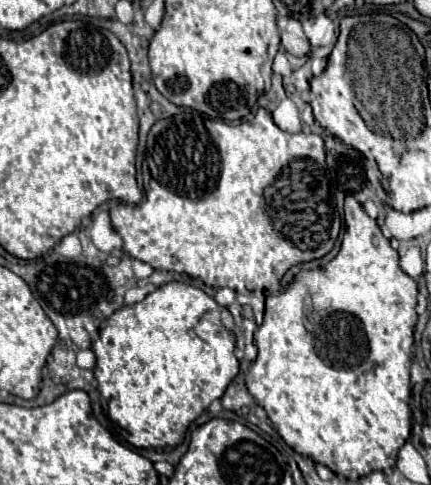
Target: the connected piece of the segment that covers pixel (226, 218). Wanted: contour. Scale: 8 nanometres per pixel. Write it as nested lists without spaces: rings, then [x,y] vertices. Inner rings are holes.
[[[258,109],[256,117],[252,123],[240,123],[240,125],[228,125],[224,121],[206,121],[198,111],[186,111],[178,113],[170,119],[156,121],[148,133],[148,147],[146,147],[146,157],[142,163],[142,175],[144,175],[144,201],[138,205],[124,205],[110,209],[110,219],[112,227],[118,231],[118,235],[124,239],[124,251],[138,259],[148,263],[154,269],[164,269],[164,271],[174,271],[177,273],[188,273],[190,277],[202,279],[206,285],[218,289],[218,287],[230,287],[234,291],[242,291],[244,287],[248,291],[268,291],[276,293],[280,289],[280,281],[284,273],[300,263],[308,263],[314,259],[324,257],[330,253],[338,239],[340,231],[340,215],[336,209],[330,209],[328,205],[328,179],[326,179],[326,151],[324,151],[324,141],[320,135],[306,135],[306,133],[286,133],[282,131],[274,121],[270,111]],[[304,203],[304,209],[298,205]]]

